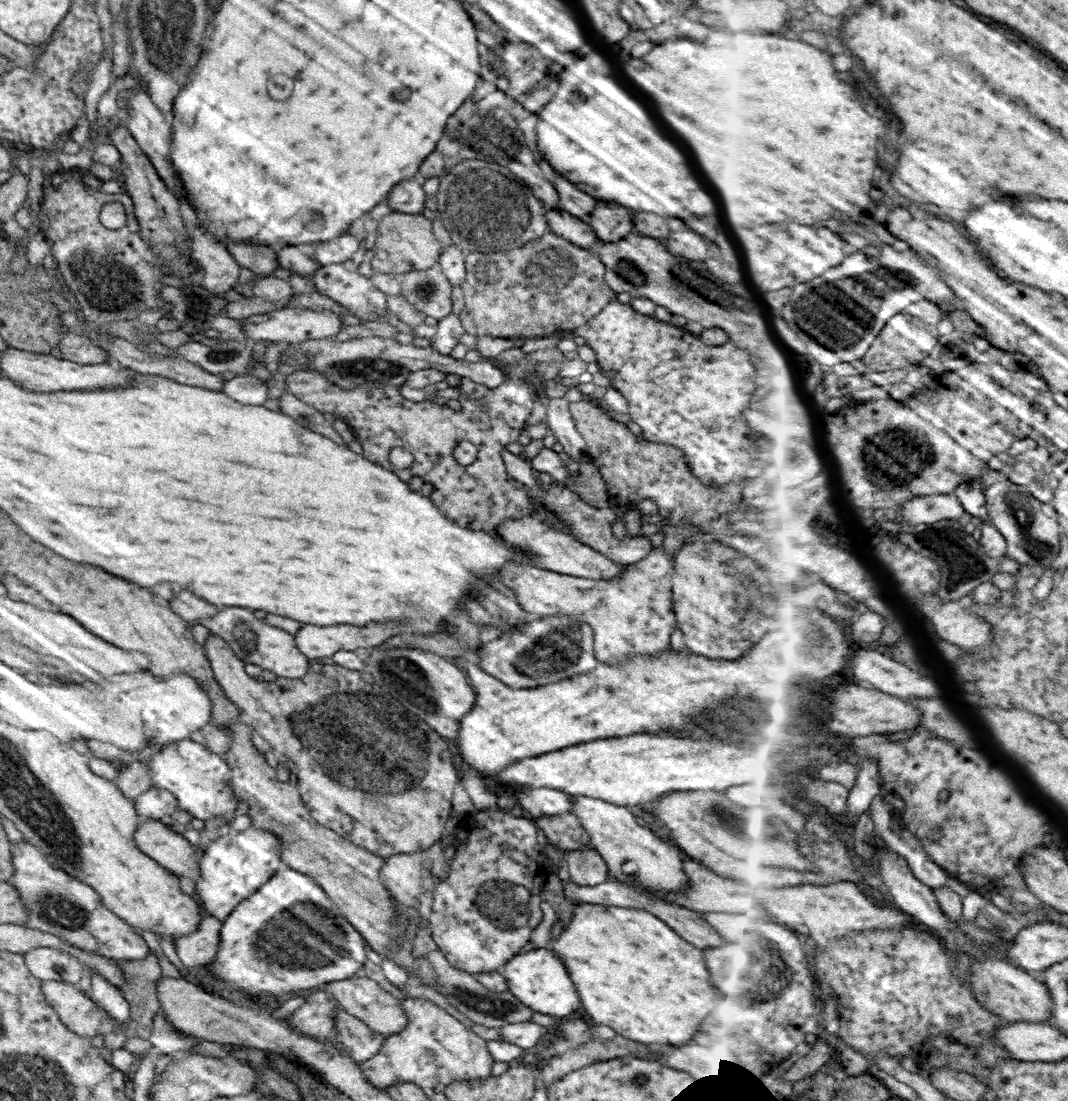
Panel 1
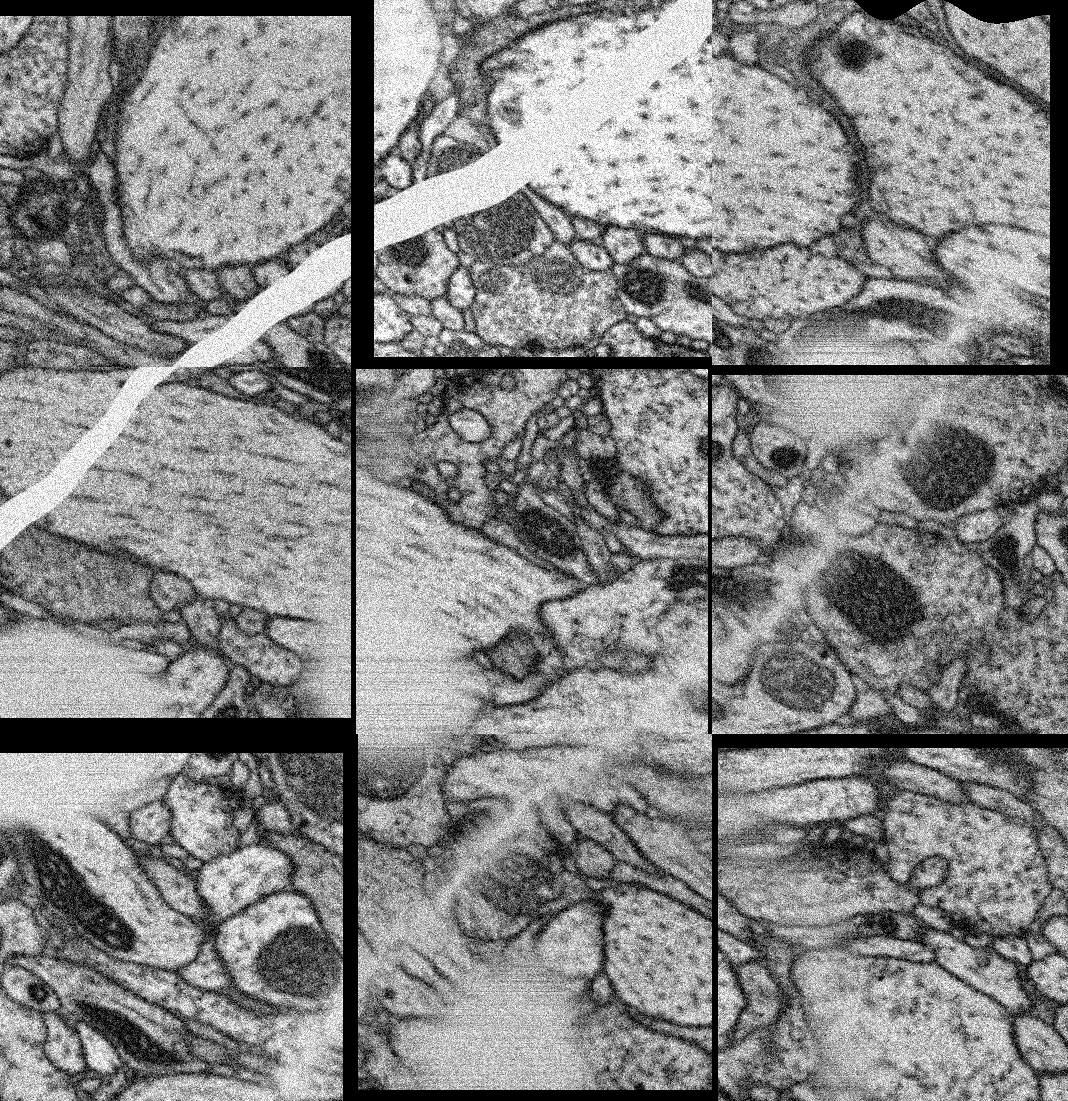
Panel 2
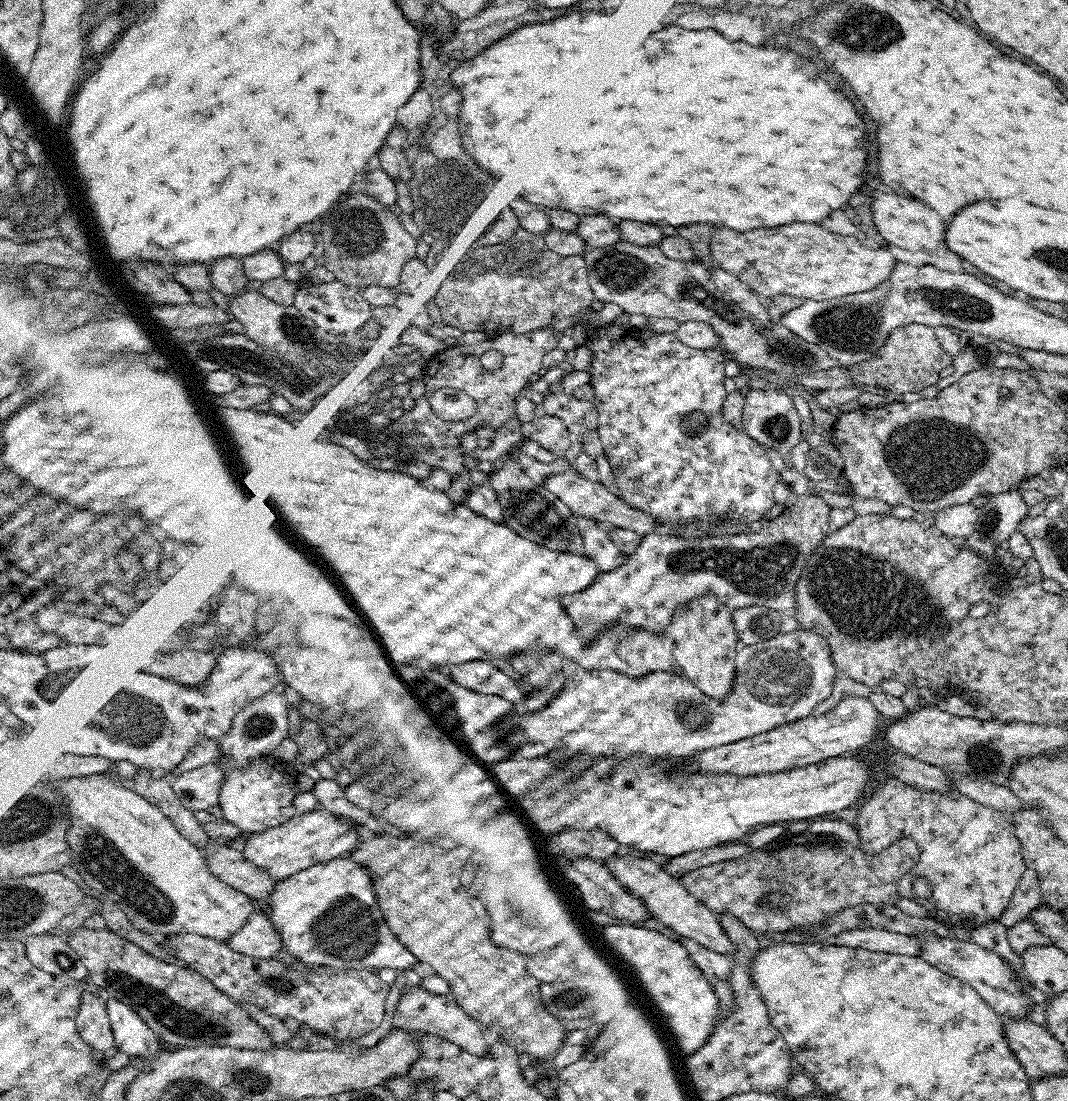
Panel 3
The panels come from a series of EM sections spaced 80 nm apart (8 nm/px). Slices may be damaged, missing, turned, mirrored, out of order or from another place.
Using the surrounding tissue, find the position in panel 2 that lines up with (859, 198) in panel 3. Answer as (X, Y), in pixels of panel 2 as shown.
(840, 217)

